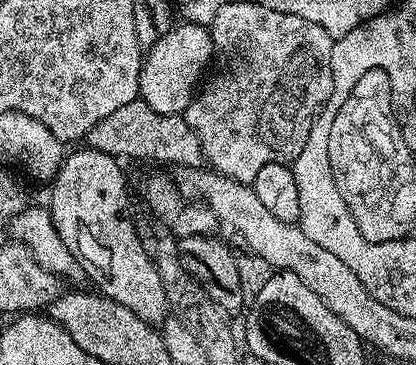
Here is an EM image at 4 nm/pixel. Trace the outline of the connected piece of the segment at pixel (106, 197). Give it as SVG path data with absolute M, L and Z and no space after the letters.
M81 148L75 154L67 153L62 166L55 175L50 190L48 209L56 224L56 232L60 232L60 240L68 244L72 256L79 267L95 282L97 293L105 294L116 304L124 304L128 312L136 312L140 320L158 328L171 313L170 301L164 292L164 280L160 280L158 264L144 252L143 245L134 227L132 211L130 212L130 194L126 191L126 174L122 171L123 163L111 154L96 152L89 148Z

